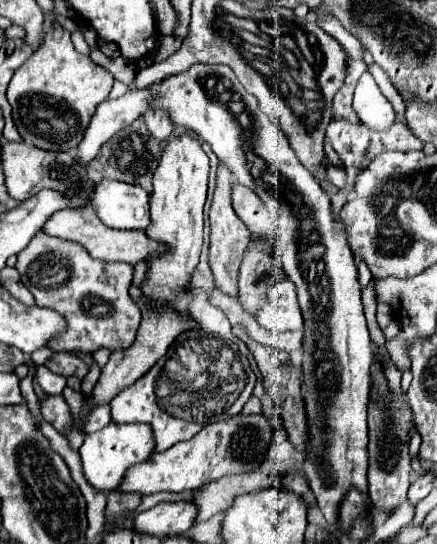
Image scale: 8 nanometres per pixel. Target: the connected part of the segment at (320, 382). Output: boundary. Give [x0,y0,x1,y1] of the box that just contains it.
[75,64,373,526]

